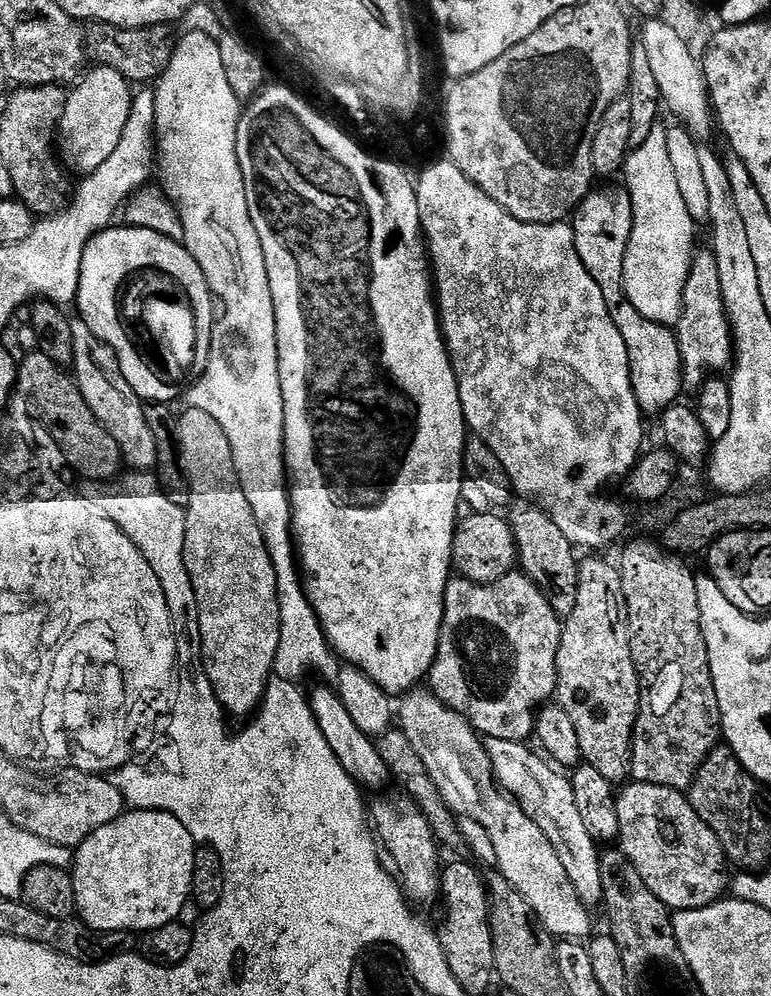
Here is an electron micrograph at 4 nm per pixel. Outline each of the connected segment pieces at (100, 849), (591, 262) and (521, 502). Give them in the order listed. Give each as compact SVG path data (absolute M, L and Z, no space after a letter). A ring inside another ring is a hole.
M125 811L114 822L94 830L74 852L74 894L79 919L84 919L93 932L131 932L147 934L181 919L184 907L189 907L192 879L197 868L190 833L182 822L168 812Z
M619 187L600 188L585 199L583 197L573 211L571 226L578 256L588 273L599 283L603 297L607 299L607 309L610 310L614 324L626 342L633 385L636 380L652 380L652 376L636 376L636 372L668 372L668 368L652 368L652 364L636 364L634 361L636 344L632 344L632 340L636 340L636 336L644 336L644 344L648 344L648 332L652 332L652 328L656 328L659 324L647 319L624 295L622 276L617 270L624 265L625 250L629 234L632 232L633 204L627 189Z
M516 498L506 519L511 526L512 537L516 545L518 564L529 580L544 590L549 590L550 603L559 617L569 616L575 609L579 584L579 565L576 564L576 550L562 530L553 520L527 498ZM524 528L528 528L528 536L524 536Z

